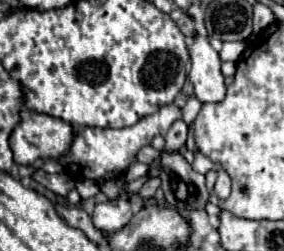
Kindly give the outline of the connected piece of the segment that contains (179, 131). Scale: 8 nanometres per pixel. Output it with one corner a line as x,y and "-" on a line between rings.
179,119
171,125
171,129
165,135
165,149
175,149
177,151
185,145
185,139
187,139
187,123

